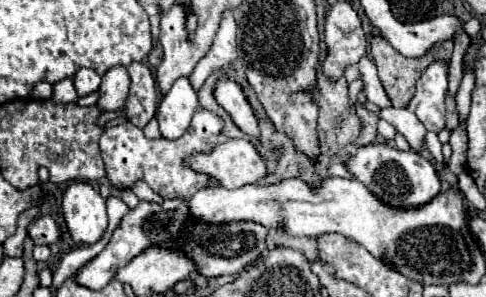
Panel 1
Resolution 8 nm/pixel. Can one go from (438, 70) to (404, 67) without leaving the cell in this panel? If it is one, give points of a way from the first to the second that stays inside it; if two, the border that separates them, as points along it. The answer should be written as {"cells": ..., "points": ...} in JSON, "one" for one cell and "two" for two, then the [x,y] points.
{"cells":"two","points":[[407,108],[415,94],[416,82],[423,74],[423,71],[434,60],[445,60],[448,62]]}

